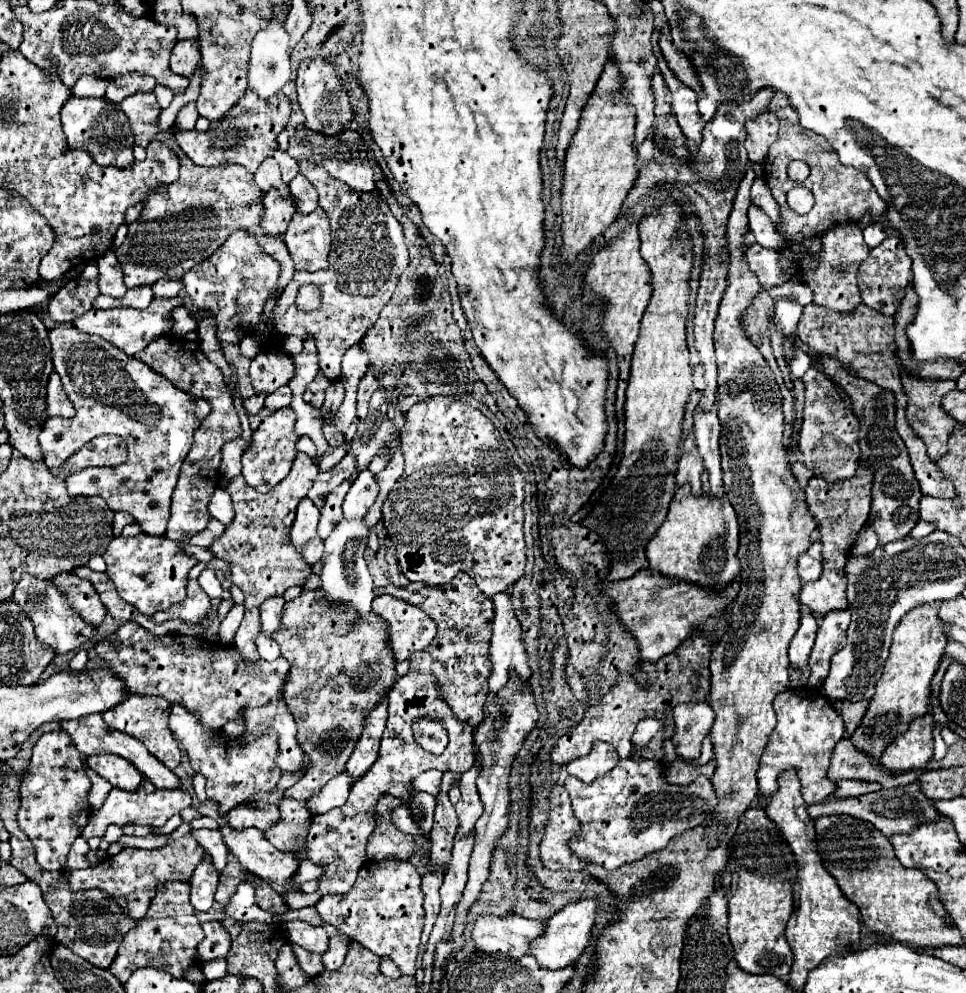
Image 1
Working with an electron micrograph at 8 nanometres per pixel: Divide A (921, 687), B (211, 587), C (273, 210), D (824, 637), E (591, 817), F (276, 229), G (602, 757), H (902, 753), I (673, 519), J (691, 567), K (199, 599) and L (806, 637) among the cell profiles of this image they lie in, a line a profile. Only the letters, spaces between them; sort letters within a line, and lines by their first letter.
A
B
C F
D
E
G
H
I J
K
L

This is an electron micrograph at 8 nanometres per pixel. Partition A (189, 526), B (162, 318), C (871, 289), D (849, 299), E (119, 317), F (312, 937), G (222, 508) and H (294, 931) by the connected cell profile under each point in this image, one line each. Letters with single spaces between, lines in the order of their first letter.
A
B E
C
D
F H
G

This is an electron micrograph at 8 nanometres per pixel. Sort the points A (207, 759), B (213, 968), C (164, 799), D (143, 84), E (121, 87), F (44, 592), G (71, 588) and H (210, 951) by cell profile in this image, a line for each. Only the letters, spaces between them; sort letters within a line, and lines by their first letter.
A
B
C
D E
F
G
H

